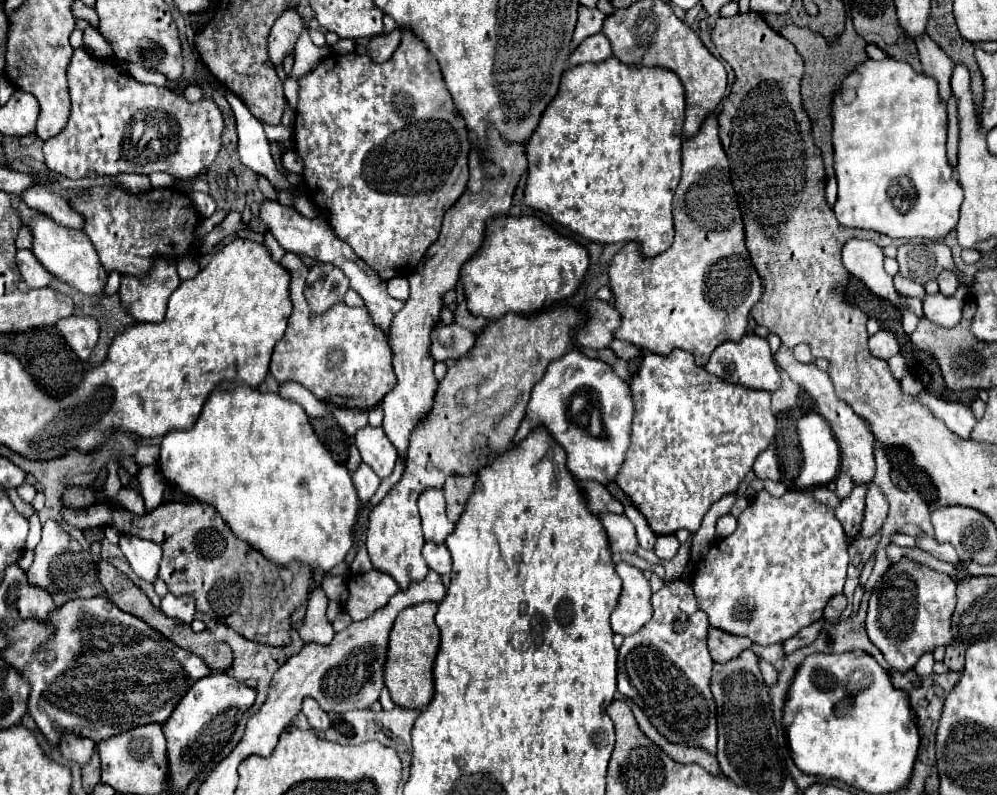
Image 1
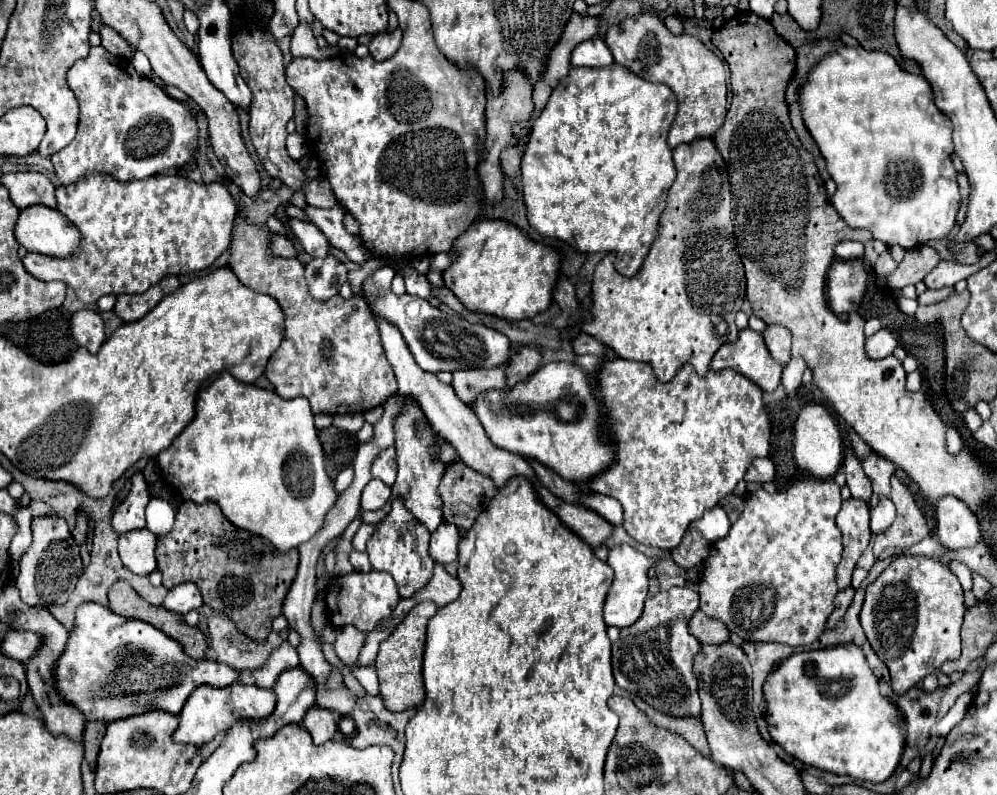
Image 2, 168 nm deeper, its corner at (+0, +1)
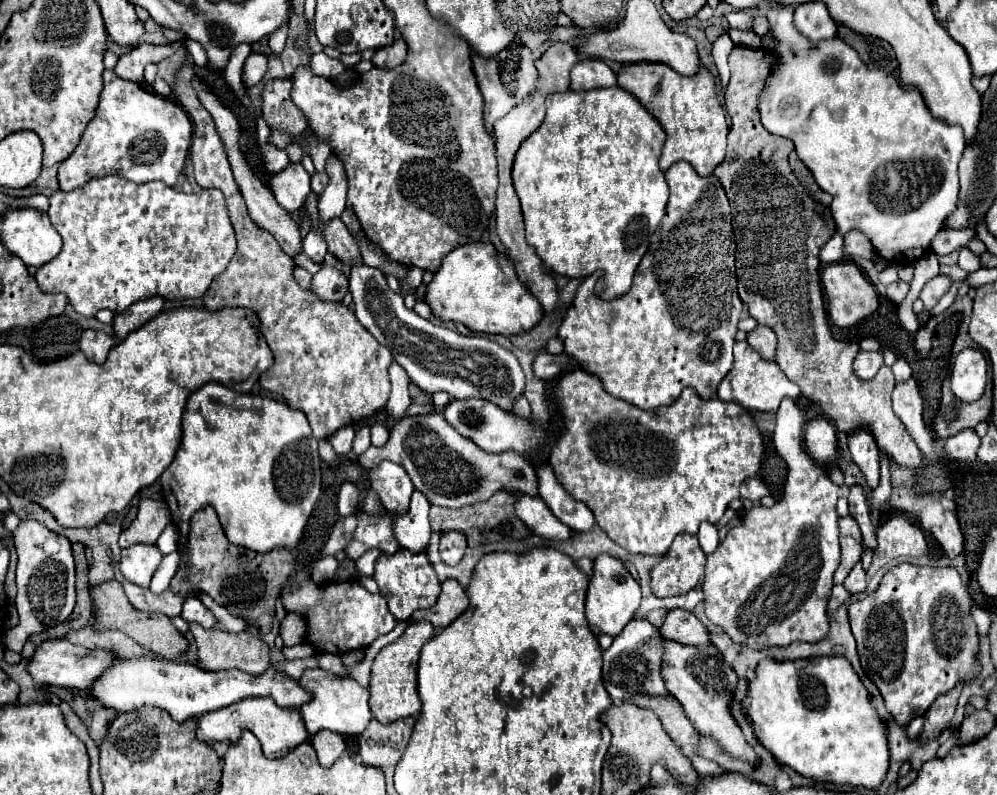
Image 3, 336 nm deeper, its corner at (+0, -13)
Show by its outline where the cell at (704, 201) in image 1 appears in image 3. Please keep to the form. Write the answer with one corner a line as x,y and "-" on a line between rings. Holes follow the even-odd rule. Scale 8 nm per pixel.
677,162
673,164
667,172
665,172
665,180
667,180
667,186
669,186
669,202
667,202
667,210
665,210
665,216
657,228
657,232
653,234
651,238
651,244
647,248
647,254
643,256
637,272
635,272
635,278
633,278
633,284
629,288
629,292
625,292
623,296
611,300
611,302
605,302
601,298
597,298
593,294
593,276
585,278
581,282
581,286
577,288
577,294
559,326
559,332
557,336
563,340
563,346
565,346
565,354
569,354
571,358
575,358
579,362
579,366
587,372
587,374
593,374
601,380
601,386
611,394
611,396
617,396
637,408
643,408
643,410
653,410
653,408
659,408
659,406
669,406
673,404
679,394
683,392
683,388
691,386
697,390
697,394
703,398
703,400
709,400
715,396
715,390
719,386
719,382
723,380
723,376
731,370
733,366
733,344
735,344
735,332
737,332
737,322
739,322
739,314
741,314
741,300
739,300
739,294
737,294
737,278
735,278
735,234
733,234
733,226
731,226
731,210
729,210
729,200
723,192
723,186
719,184
719,180
715,176
699,176
693,166
689,162
-
705,342
711,344
711,350
705,352

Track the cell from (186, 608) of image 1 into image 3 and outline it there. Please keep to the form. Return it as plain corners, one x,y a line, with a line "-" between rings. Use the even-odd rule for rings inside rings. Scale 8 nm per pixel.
193,596
185,600
181,618
187,622
199,622
203,628
213,628
217,624
217,618
205,608
205,604
199,598
193,598

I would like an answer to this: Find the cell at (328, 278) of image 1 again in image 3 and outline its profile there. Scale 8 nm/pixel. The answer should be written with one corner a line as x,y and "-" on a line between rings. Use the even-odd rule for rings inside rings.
323,266
315,276
313,276
313,286
311,292
315,292
321,300
329,300
329,302
341,302
343,296
347,294
347,276
337,270
337,268
329,268

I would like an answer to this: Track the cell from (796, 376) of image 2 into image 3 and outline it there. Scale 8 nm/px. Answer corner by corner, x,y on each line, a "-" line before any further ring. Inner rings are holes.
783,400
777,410
777,422
773,432
773,444
777,454
787,464
787,480
783,498
771,508
755,506
743,516
743,524
731,528
719,548
707,556
705,566
705,614
721,626
725,634
737,644
747,644
755,650
767,646
789,646
795,640
817,642
827,630
827,600
833,588
833,572
839,566
839,528
835,504
839,498
839,486
827,476
827,470
817,464
803,444
805,418
793,400

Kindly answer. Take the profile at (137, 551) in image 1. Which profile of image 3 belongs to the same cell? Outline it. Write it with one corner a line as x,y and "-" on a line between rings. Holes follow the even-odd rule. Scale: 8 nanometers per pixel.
155,544
129,546
121,552
121,572
129,582
137,586
149,586
161,558
163,554

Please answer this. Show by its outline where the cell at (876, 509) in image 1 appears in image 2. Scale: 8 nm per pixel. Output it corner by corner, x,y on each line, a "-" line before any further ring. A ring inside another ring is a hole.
873,452
867,460
863,460
863,470
871,478
871,484
873,484
873,494
871,494
869,506
875,508
881,498
889,498
889,490
891,490
889,478
891,478
895,466
889,460
885,460

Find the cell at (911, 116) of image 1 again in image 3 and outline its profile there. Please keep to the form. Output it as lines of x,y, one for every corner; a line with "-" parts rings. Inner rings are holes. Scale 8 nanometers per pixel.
781,6
777,10
769,10
767,12
767,20
769,20
769,32
767,34
775,38
775,48
771,52
773,52
773,56
777,56
777,68
773,68
773,72
769,74
769,80
767,80
765,88
763,88
763,94
759,96
759,114
761,114
763,126
775,136
785,136
785,138
793,140
799,160
811,170
811,174
817,180
819,188
833,196
831,214
833,214
833,220
835,220
837,230
841,234
849,232
851,228
859,228
859,230
865,232
865,236
871,240
875,252
883,260
887,260
891,264
901,264
901,262
915,264
923,256
923,252
929,250
931,238
941,230
945,218
957,206
957,198
959,198
957,164
959,164
959,160
963,156
963,150
965,150
965,138
963,138
961,126
945,124
943,120
937,120
929,112
929,108
927,108
921,92
917,92
917,88
909,92
893,76
889,76
885,72
879,72
879,70
869,70
861,62
857,52
853,52
853,48
849,48
843,40
829,38
829,40
823,40
823,42
811,42
805,36
801,36
801,32
793,26
793,8
791,6

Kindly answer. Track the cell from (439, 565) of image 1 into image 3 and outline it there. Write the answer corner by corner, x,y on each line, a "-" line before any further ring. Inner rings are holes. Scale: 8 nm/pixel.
449,530
441,536
441,544
439,544
439,552
441,552
441,558
445,564
449,566
455,566
461,562
463,554
467,550
467,540
465,540
465,534
463,532
457,532
457,530

